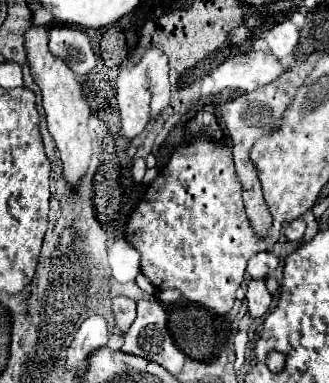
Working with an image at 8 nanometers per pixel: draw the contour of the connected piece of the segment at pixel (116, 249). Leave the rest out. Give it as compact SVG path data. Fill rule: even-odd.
M116 240L108 248L108 258L112 266L112 276L118 282L132 282L140 274L140 252L132 248L126 240Z

